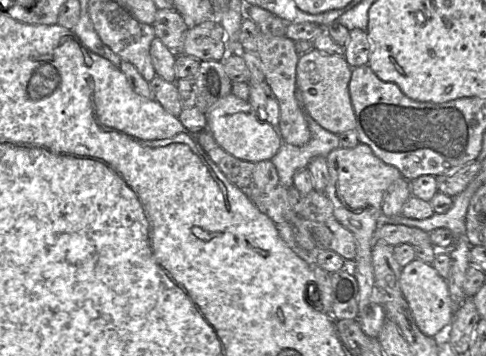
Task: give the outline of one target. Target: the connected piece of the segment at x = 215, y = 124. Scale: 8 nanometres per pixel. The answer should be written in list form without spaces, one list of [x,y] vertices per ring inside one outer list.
[[[232,93],[219,99],[205,115],[208,131],[215,141],[235,158],[249,162],[271,160],[283,142],[277,128],[261,121],[253,112],[249,101]]]

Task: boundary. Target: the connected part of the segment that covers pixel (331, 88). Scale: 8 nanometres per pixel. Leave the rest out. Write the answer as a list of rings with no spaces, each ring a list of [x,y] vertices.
[[[317,49],[299,55],[296,67],[297,99],[302,109],[324,129],[337,135],[357,127],[349,92],[352,69],[344,56],[329,55]]]

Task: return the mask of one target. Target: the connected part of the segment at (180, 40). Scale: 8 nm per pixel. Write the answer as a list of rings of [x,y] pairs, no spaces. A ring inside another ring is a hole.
[[[157,9],[152,26],[156,37],[160,38],[175,55],[182,54],[188,26],[175,9]]]

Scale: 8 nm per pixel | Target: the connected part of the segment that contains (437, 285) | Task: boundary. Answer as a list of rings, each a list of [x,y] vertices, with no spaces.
[[[417,258],[402,268],[401,291],[407,301],[419,330],[426,336],[441,338],[454,318],[454,303],[451,300],[447,279],[439,275],[432,264]]]

